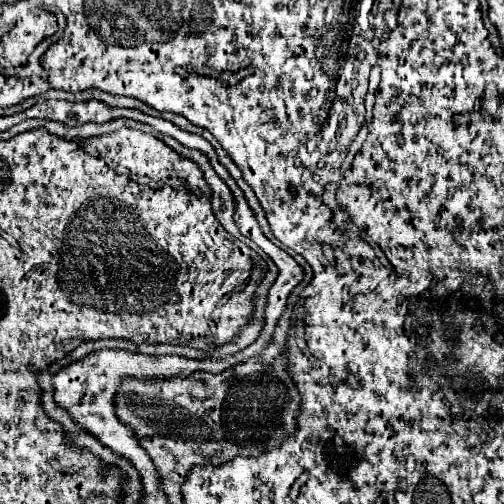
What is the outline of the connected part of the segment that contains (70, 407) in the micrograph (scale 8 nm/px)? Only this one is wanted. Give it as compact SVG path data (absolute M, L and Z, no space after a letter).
M96 350L90 352L88 356L70 362L68 366L62 366L60 370L52 372L52 386L54 386L54 402L64 408L70 418L74 422L78 422L80 428L84 428L86 432L90 432L96 440L100 440L102 446L110 448L114 454L120 454L124 458L130 460L130 464L138 470L140 482L146 484L150 480L150 474L154 474L156 470L152 470L152 460L144 454L144 450L140 450L140 444L136 442L136 438L132 438L132 430L128 430L126 426L120 426L120 422L116 422L116 414L112 414L112 394L116 394L116 386L120 386L120 378L124 374L132 374L136 378L140 376L160 376L160 372L156 372L156 364L160 362L160 356L152 356L152 354L140 354L140 352L128 352L128 350Z

